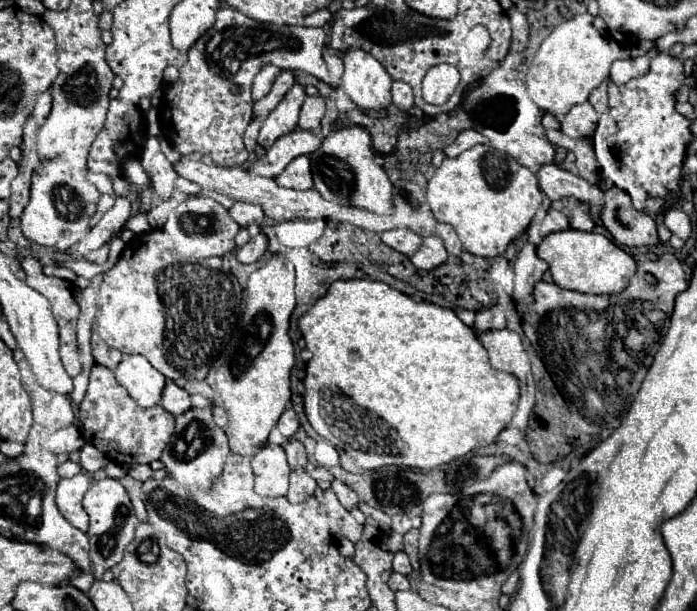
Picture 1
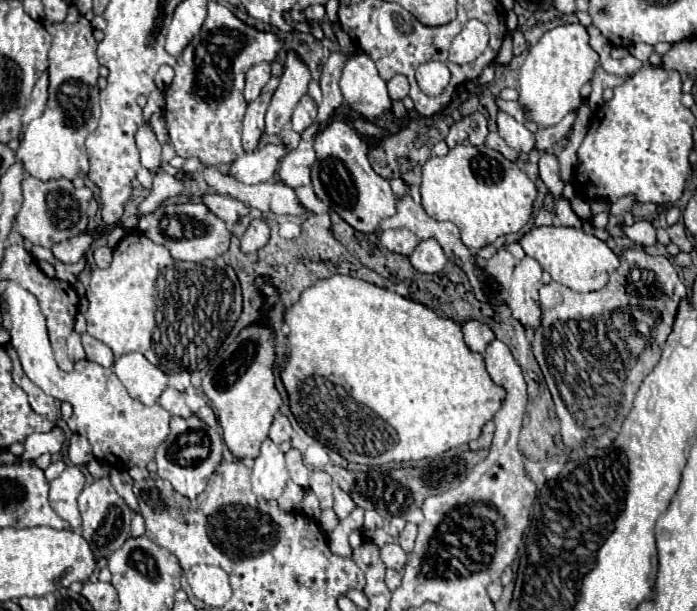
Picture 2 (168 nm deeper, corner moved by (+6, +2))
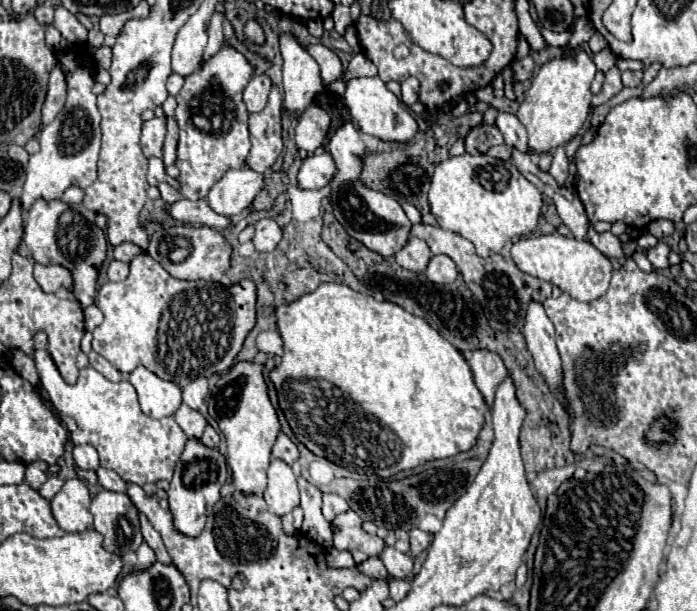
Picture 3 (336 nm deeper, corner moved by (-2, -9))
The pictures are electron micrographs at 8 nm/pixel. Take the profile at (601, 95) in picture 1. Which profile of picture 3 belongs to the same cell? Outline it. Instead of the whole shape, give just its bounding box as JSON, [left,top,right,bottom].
[594,48,616,74]

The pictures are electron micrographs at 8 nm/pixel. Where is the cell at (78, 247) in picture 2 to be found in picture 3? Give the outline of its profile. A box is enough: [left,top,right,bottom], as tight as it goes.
[34,264,72,292]

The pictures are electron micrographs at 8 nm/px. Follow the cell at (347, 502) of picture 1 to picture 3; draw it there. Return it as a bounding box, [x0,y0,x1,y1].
[332,510,384,556]

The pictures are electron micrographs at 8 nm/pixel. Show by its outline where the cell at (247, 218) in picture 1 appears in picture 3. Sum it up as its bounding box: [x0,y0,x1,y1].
[170,200,230,228]

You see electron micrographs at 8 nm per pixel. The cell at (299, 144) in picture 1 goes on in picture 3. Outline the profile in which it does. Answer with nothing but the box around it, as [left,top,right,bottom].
[208,168,266,216]

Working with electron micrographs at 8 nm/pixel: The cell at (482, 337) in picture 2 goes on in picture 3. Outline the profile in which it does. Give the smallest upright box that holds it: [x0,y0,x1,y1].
[470,350,506,404]

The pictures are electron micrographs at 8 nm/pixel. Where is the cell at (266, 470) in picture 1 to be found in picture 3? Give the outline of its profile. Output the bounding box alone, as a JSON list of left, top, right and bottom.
[264,460,300,516]

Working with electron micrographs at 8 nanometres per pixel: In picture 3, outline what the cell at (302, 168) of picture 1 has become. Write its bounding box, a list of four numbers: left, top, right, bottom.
[298,152,334,190]

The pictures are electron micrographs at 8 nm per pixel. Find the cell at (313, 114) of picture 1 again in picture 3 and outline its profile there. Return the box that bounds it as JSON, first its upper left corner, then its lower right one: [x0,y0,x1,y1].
[294,106,330,154]

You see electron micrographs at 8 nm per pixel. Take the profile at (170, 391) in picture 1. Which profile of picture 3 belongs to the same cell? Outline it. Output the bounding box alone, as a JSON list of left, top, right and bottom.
[174,404,206,438]

